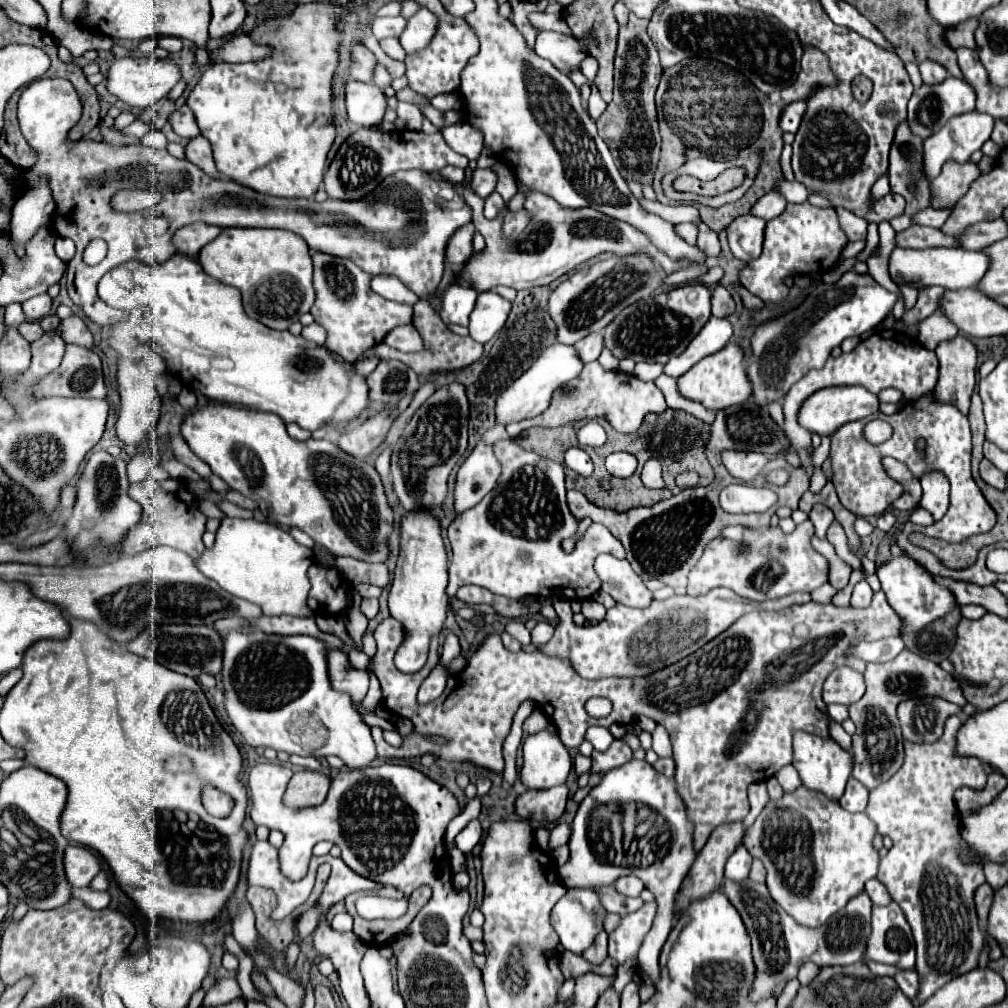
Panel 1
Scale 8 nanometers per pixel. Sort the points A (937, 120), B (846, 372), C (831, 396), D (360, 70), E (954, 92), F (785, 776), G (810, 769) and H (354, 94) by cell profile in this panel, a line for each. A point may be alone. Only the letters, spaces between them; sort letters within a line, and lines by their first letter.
A E
B
C
D
F
G
H

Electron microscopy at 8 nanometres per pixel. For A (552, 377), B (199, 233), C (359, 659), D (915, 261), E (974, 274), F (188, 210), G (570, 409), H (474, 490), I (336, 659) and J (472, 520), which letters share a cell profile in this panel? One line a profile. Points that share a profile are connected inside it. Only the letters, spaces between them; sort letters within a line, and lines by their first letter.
A
B
C
D E
F
G
H
I
J

